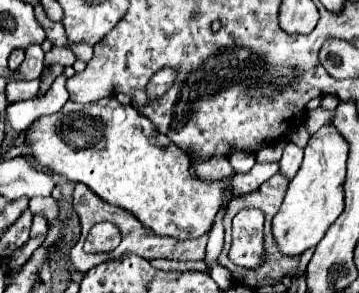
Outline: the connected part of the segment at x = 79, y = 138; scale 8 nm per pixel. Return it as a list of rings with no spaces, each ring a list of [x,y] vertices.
[[[114,96],[92,102],[92,104],[72,104],[66,102],[64,108],[46,118],[36,120],[30,130],[26,130],[26,142],[32,150],[34,160],[40,166],[46,166],[50,172],[60,174],[72,182],[84,182],[98,198],[118,208],[128,210],[136,216],[148,230],[158,236],[170,236],[176,240],[200,238],[210,232],[214,218],[224,202],[254,192],[262,182],[272,178],[278,172],[278,164],[254,164],[254,168],[246,174],[230,176],[230,196],[224,194],[224,180],[206,182],[198,178],[190,168],[190,156],[180,150],[172,140],[160,134],[146,116],[138,114],[132,106],[122,106]]]

